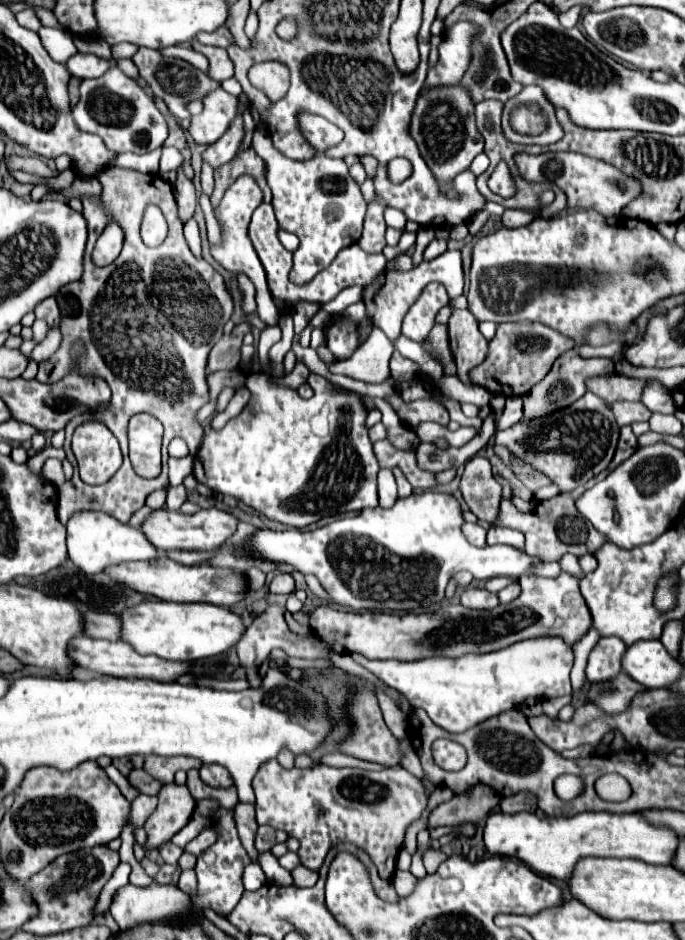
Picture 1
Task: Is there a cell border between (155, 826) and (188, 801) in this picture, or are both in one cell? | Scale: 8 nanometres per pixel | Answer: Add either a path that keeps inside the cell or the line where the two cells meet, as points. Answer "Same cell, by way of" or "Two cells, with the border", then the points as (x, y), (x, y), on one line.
Same cell, by way of (170, 809)

